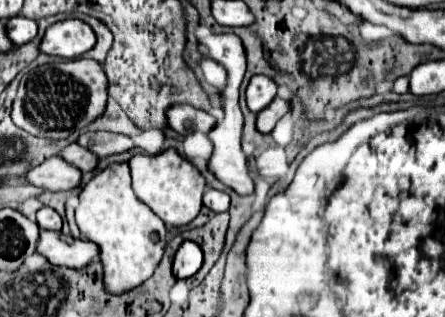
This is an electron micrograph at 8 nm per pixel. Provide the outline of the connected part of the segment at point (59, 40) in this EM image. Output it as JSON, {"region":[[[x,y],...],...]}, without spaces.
{"region":[[[66,19],[46,29],[40,51],[64,59],[74,59],[90,51],[94,43],[96,43],[96,35],[88,23],[80,19]]]}

